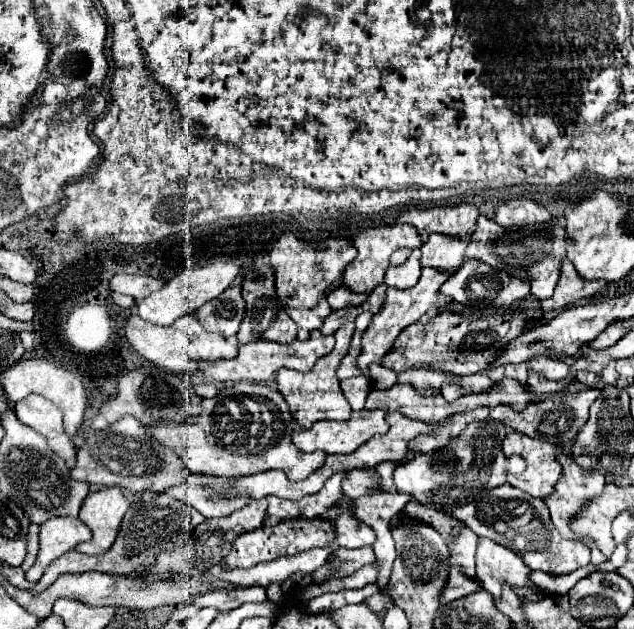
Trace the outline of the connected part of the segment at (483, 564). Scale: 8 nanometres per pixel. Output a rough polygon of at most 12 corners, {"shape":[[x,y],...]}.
{"shape":[[479,538],[477,578],[501,598],[533,588],[531,568],[519,554],[489,538]]}

